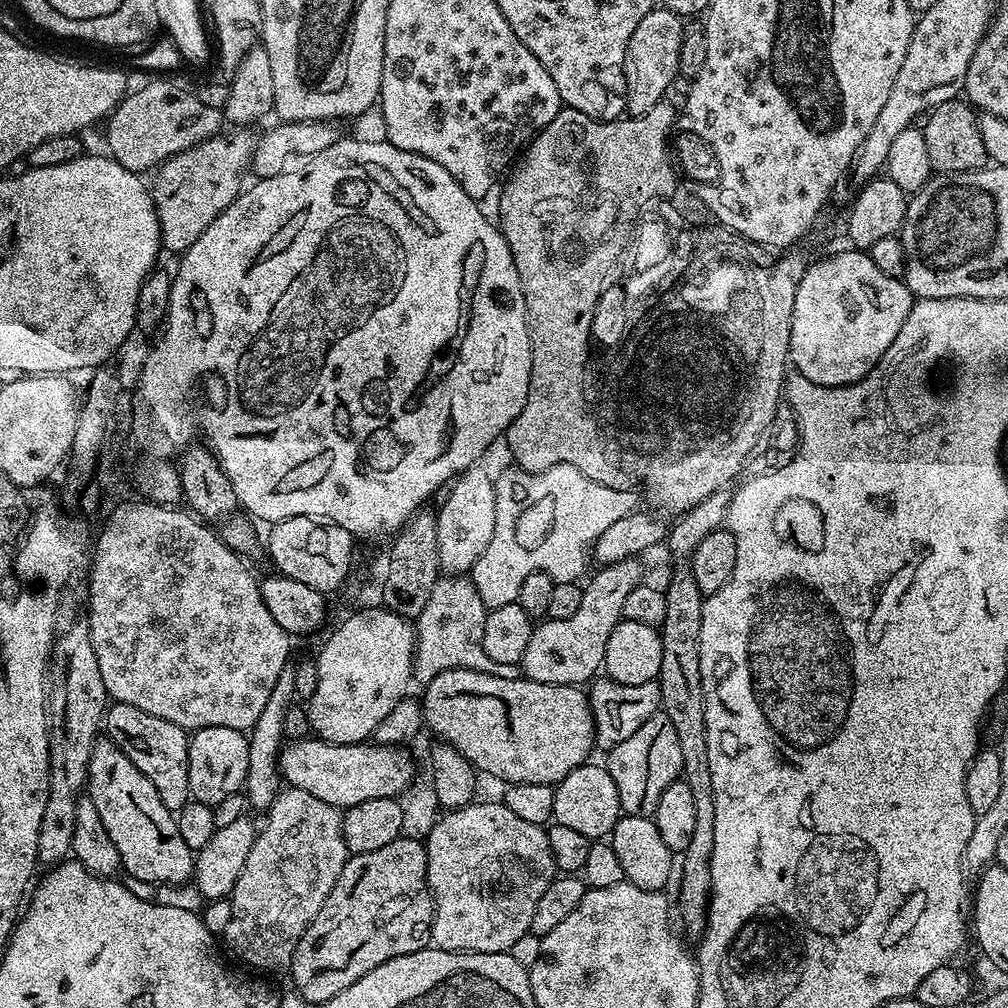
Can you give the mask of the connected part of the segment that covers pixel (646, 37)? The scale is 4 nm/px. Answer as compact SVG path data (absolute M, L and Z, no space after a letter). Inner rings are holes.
M655 7L638 22L638 30L634 30L630 38L630 46L626 46L624 73L626 74L626 90L628 91L629 117L645 116L659 100L669 95L671 86L680 76L679 55L682 54L682 38L686 31L685 21L678 14L662 7Z

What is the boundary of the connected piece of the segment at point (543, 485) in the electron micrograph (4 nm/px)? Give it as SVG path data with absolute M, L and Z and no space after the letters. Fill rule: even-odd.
M558 464L550 466L549 469L542 470L540 473L525 472L517 466L509 466L501 476L495 477L494 483L496 486L496 513L494 514L494 536L490 538L490 546L486 546L486 554L482 554L476 559L476 565L472 568L470 579L474 587L477 588L478 594L481 595L482 602L486 608L497 608L498 606L506 606L507 604L516 603L516 595L522 586L522 581L525 580L526 574L534 574L535 572L545 572L550 579L557 584L575 584L581 578L580 575L584 571L587 573L588 560L590 564L590 549L595 544L596 539L610 526L614 526L614 522L618 522L618 518L633 511L632 496L628 492L619 492L616 488L611 488L610 485L604 484L608 482L601 482L597 477L586 477L585 474L572 465Z

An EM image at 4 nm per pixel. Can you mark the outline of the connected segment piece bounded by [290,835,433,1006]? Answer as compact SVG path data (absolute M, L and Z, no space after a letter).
M400 835L394 842L382 846L382 850L374 850L370 854L358 854L357 856L349 855L348 861L344 863L342 874L338 874L338 882L334 882L334 890L330 890L322 910L318 910L318 914L312 919L310 926L304 931L294 950L290 969L291 987L308 1006L319 1006L322 1002L334 998L334 994L342 994L342 990L346 990L346 986L358 982L358 978L370 974L370 970L382 966L382 962L390 962L390 958L398 958L402 954L414 954L418 949L425 947L432 935L432 910L432 892L428 889L428 852L423 839L415 840L412 837Z

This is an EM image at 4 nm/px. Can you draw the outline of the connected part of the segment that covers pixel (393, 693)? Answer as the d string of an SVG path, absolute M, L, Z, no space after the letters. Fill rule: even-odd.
M383 606L360 608L344 620L341 628L332 632L320 656L315 657L318 686L306 702L312 732L329 744L359 744L373 735L376 727L398 702L409 695L408 684L413 683L413 656L416 650L416 629L398 613Z

